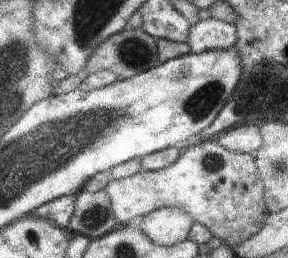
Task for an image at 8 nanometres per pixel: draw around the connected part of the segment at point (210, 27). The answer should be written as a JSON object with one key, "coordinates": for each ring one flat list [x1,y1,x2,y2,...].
{"coordinates":[[217,18,201,21,192,28,190,45,193,52,201,54,209,51,231,51,239,41,239,30,236,24,231,24]]}

